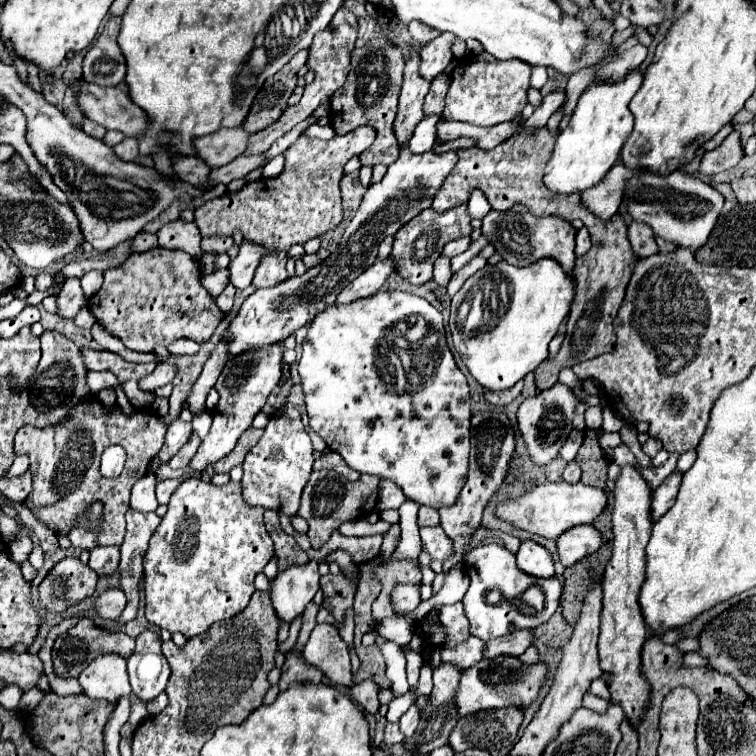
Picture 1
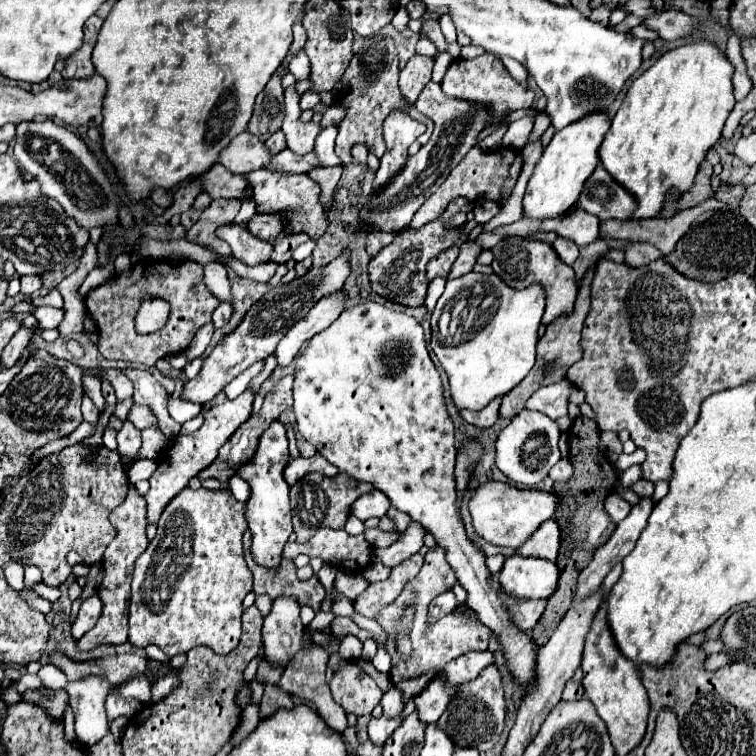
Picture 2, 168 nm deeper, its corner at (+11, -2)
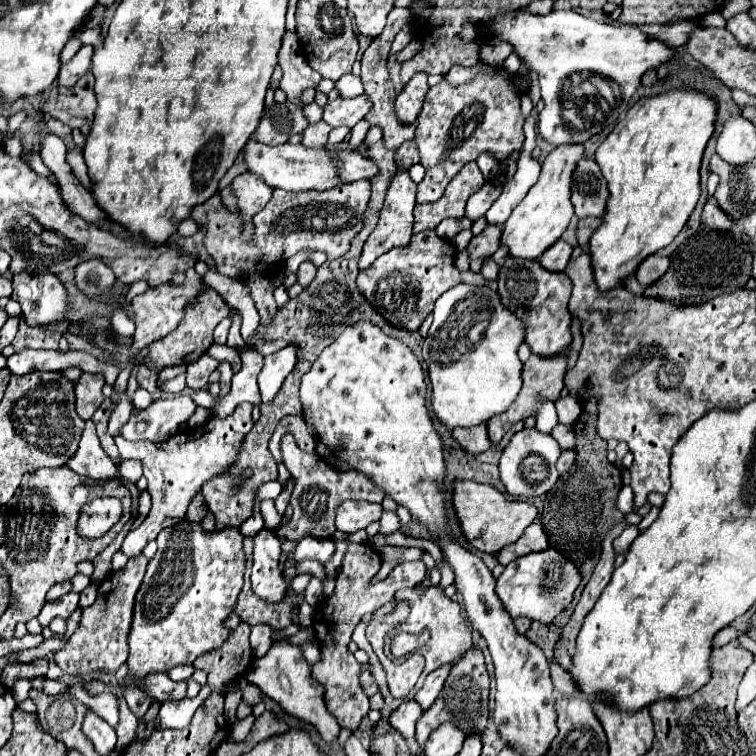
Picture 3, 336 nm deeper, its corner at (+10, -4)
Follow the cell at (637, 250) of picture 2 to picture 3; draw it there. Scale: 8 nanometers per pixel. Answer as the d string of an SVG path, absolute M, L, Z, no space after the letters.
M660 254L648 256L648 258L638 266L636 280L638 280L642 286L650 286L650 284L654 284L658 278L664 276L664 272L668 270L668 264L670 264L670 260L668 260L666 256L660 256Z

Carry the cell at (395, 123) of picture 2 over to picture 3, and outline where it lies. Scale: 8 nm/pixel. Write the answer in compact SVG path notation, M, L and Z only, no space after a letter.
M398 170L396 176L394 176L394 180L392 180L392 184L390 184L390 188L388 188L386 200L384 200L384 208L380 212L378 226L374 228L374 232L370 234L370 238L364 244L364 250L362 250L362 256L360 256L360 262L358 262L360 270L370 268L372 262L378 256L382 256L384 252L388 252L392 248L402 248L402 246L408 246L410 244L412 224L414 224L414 218L412 218L414 204L416 204L416 184L408 176L408 170Z

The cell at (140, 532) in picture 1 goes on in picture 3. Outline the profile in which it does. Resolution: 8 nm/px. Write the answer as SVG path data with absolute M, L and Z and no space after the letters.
M138 556L138 560L128 560L124 572L112 572L100 586L94 606L82 610L82 622L78 630L68 638L68 644L54 652L54 662L70 676L86 676L96 670L116 672L128 658L128 634L132 626L134 596L142 584L148 560Z

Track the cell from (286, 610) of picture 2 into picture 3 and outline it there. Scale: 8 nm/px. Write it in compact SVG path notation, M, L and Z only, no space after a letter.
M284 638L274 642L270 652L264 658L250 664L244 678L246 678L246 682L258 686L262 690L262 694L268 696L270 700L274 700L288 716L294 716L298 720L312 724L326 744L332 744L336 740L340 726L338 726L336 718L326 710L324 688L322 688L322 684L318 684L318 680L312 678L310 664L304 660L300 646L288 644Z

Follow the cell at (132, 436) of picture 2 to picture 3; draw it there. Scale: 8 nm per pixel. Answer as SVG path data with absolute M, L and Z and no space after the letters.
M240 404L228 418L210 418L200 430L178 432L176 436L172 436L162 444L150 444L142 440L128 442L116 436L114 440L120 450L120 456L142 462L144 476L148 480L148 492L152 496L152 510L148 518L136 530L128 532L120 550L128 558L136 558L142 554L144 546L150 540L156 540L158 532L184 520L188 504L202 490L202 486L208 480L228 472L236 464L238 450L244 442L244 436L250 430L252 430L252 404Z

